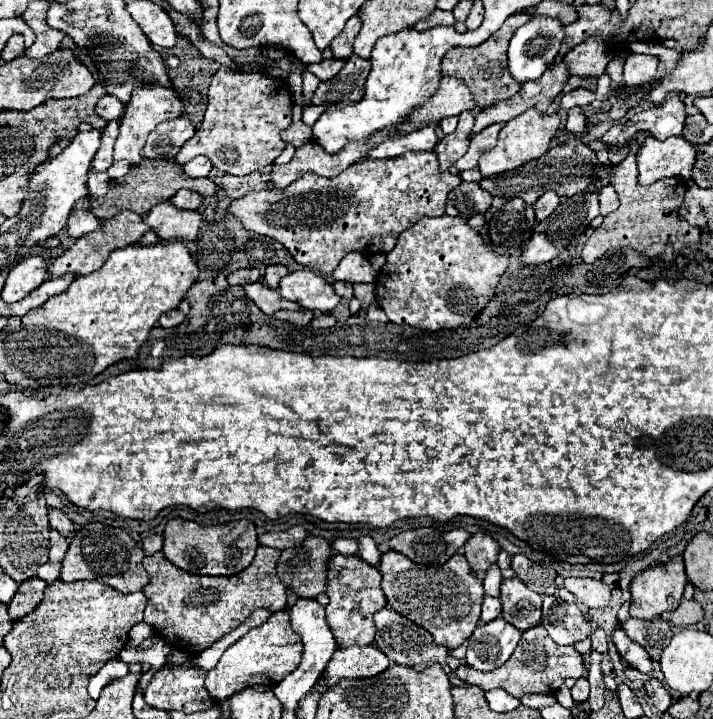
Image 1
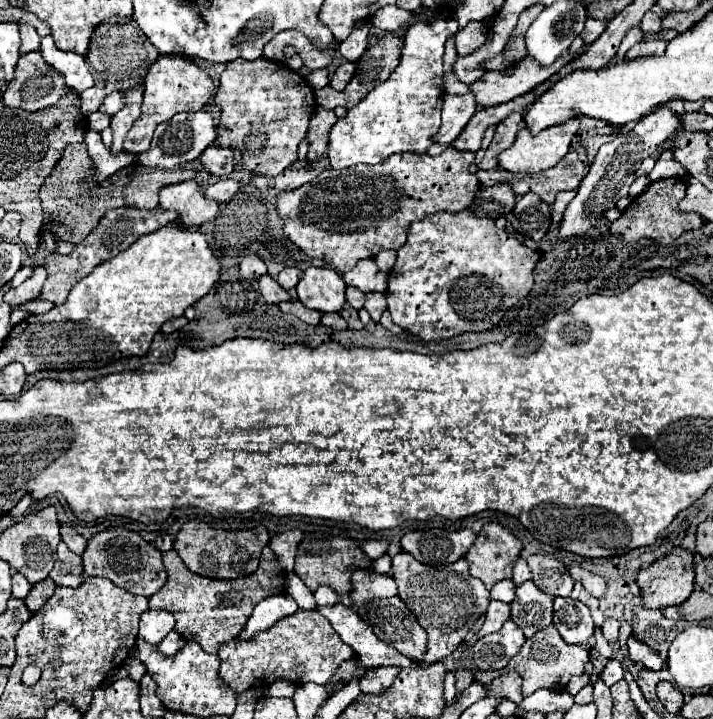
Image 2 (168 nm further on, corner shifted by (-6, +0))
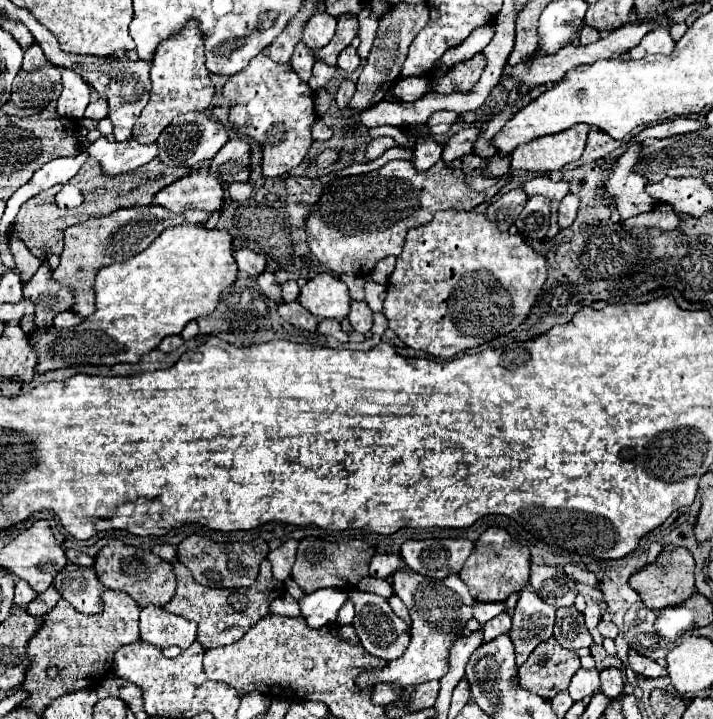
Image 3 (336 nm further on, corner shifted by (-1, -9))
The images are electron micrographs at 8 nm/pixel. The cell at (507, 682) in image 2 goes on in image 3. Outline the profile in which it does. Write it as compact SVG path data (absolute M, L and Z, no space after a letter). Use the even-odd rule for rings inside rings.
M521 590L519 602L513 612L513 626L511 626L511 640L515 644L517 666L521 666L533 648L553 636L553 622L555 622L555 608L545 604L533 590Z

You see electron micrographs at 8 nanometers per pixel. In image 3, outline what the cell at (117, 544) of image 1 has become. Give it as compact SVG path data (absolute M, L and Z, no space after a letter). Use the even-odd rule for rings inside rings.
M111 540L101 552L95 556L95 574L99 582L109 590L127 592L141 608L145 606L163 606L175 594L175 574L171 564L151 554L149 550L141 550L135 546L127 546L119 540Z

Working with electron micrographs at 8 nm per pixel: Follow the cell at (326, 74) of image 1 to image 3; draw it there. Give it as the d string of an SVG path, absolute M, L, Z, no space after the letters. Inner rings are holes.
M343 80L343 82L339 84L339 88L337 88L337 92L335 92L335 102L337 102L337 106L339 106L341 110L349 104L349 100L353 98L353 92L355 92L355 84L353 84L351 80Z

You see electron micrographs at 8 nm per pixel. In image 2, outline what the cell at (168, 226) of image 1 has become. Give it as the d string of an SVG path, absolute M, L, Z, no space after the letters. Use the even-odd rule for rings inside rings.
M182 181L174 185L166 185L160 189L160 207L176 209L182 217L182 227L196 229L202 223L216 217L218 201L204 197L204 187L196 181Z

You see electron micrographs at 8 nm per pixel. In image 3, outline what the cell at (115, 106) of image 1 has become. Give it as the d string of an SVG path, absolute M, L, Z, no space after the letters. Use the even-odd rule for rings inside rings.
M99 98L97 102L91 102L85 110L85 118L93 118L93 120L107 118L107 102L103 98Z

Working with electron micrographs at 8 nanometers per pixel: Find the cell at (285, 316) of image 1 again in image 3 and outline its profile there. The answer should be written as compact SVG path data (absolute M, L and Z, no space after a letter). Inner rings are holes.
M291 302L291 304L279 304L279 316L293 324L295 328L301 328L301 330L307 330L307 332L317 332L317 324L319 320L309 314L309 310L305 310L299 302Z

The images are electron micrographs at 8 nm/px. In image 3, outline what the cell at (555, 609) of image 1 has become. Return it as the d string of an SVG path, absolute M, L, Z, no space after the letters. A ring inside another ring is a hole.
M559 608L553 628L553 638L565 648L565 650L579 650L589 648L593 644L591 634L585 628L583 614L575 608Z

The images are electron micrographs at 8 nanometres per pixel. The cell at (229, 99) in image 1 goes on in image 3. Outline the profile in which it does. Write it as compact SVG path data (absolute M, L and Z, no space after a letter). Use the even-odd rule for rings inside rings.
M259 54L245 70L229 78L229 82L223 86L223 98L231 100L231 128L245 128L245 136L251 142L261 144L263 176L285 176L301 164L311 146L311 126L315 120L315 108L313 90L309 88L309 84L299 80L291 64L277 64L269 56Z

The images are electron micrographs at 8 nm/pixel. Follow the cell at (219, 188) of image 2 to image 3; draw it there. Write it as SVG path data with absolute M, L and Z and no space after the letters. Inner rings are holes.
M231 184L227 188L227 198L235 202L243 202L247 194L251 194L251 184Z

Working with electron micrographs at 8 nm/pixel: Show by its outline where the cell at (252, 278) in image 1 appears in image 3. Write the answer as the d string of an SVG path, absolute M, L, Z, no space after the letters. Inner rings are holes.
M237 250L235 252L235 260L237 260L237 266L241 272L249 274L251 278L257 278L263 270L265 270L265 258L251 252L251 250Z

